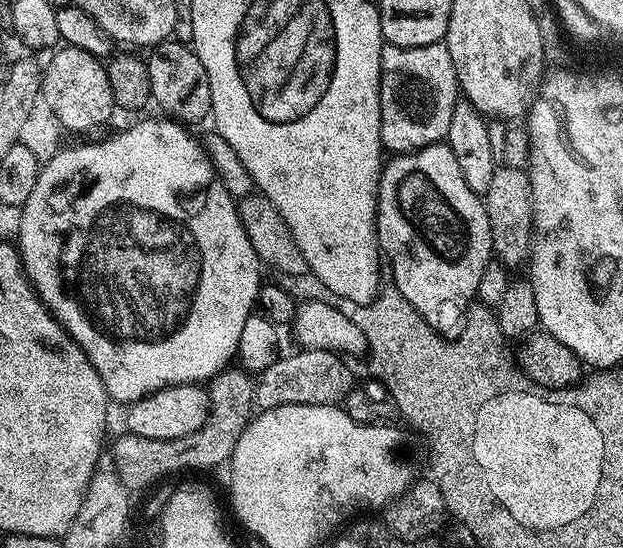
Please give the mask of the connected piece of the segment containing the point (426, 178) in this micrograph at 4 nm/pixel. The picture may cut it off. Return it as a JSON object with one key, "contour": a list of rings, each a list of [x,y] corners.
{"contour":[[[446,142],[434,143],[428,147],[422,147],[419,151],[408,151],[394,156],[395,159],[386,164],[383,174],[379,177],[379,200],[377,201],[377,213],[375,214],[375,232],[379,238],[379,250],[385,256],[385,263],[391,266],[391,275],[393,286],[421,313],[425,322],[435,330],[438,335],[445,339],[455,339],[463,331],[463,321],[466,317],[466,311],[471,306],[473,300],[479,294],[481,285],[481,273],[485,273],[485,265],[493,261],[493,252],[491,249],[491,230],[489,229],[489,217],[483,204],[483,200],[473,189],[469,189],[469,184],[465,182],[465,176],[461,174],[461,169],[457,165],[457,157],[453,157],[453,149],[449,149]]]}

